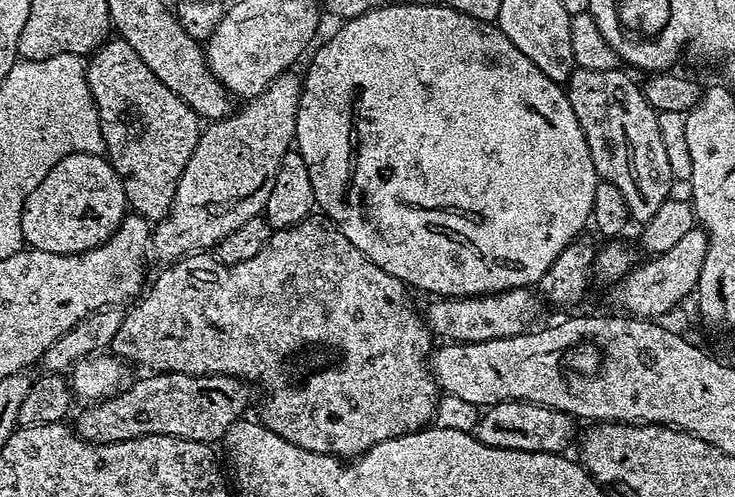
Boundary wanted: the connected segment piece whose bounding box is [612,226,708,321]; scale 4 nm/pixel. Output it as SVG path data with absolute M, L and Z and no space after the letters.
M697 226L690 229L672 249L660 256L652 256L648 261L639 263L631 272L627 272L621 280L615 281L612 296L621 313L638 316L641 320L659 321L660 316L672 312L684 299L691 297L696 291L698 274L702 274L702 262L706 259L708 234Z

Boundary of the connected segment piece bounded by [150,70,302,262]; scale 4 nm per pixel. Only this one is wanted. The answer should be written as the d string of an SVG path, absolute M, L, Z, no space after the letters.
M292 70L282 73L261 96L251 97L247 102L241 103L244 105L240 109L237 107L231 115L225 116L222 120L211 121L201 131L198 146L194 150L194 154L190 154L190 162L186 162L186 170L182 170L182 178L178 178L178 190L174 190L174 202L168 211L168 219L159 221L151 229L150 252L153 257L157 256L158 259L164 260L163 262L175 262L182 259L183 256L193 256L196 252L208 252L215 249L216 245L221 244L227 236L234 234L234 230L238 230L238 226L257 219L263 213L266 202L270 198L270 190L274 190L274 174L278 174L278 166L285 154L293 147L296 138L296 119L298 118L302 80L299 75L295 76L294 73L295 71Z

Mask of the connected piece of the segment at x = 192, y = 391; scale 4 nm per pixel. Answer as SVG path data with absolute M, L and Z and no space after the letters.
M181 372L144 374L141 380L110 399L89 403L74 423L74 431L92 444L113 444L162 434L215 445L223 441L233 422L247 413L244 411L248 408L248 388L245 381L234 376L195 376Z

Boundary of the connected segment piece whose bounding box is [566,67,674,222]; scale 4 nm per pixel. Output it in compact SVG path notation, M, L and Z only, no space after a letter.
M619 67L610 70L577 68L566 81L566 91L586 134L586 146L590 146L597 177L603 183L618 186L633 221L647 222L654 218L658 206L673 195L674 177L666 158L662 130L658 130L658 114L650 102L646 102L643 87L620 71Z

